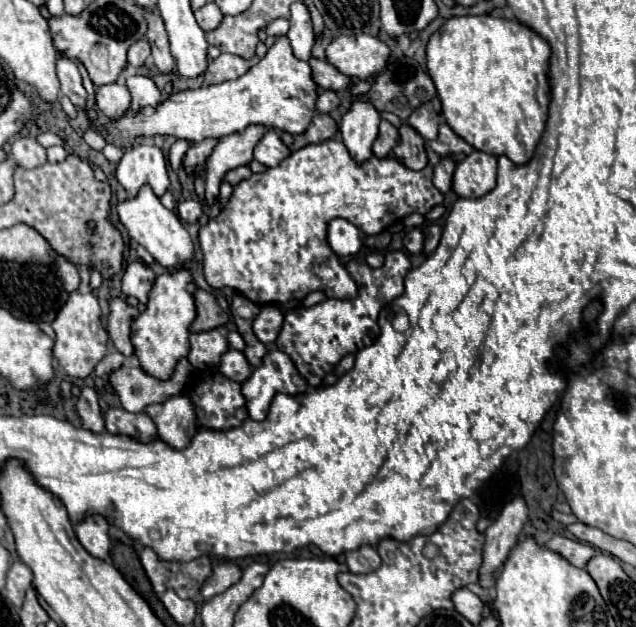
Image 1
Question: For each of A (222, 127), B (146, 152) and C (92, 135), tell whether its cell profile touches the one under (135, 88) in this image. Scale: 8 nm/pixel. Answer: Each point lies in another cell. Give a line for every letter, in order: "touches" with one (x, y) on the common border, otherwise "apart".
A: touches (145, 106)
B: apart
C: apart

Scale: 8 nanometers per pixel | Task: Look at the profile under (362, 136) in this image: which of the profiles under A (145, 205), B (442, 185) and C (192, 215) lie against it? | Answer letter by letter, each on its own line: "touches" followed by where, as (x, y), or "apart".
A: apart
B: apart
C: apart

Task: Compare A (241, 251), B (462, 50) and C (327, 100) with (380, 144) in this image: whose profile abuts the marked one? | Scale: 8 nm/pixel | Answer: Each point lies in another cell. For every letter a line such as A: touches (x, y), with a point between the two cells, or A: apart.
A: touches (381, 156)
B: apart
C: apart

